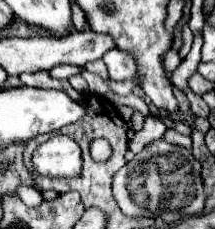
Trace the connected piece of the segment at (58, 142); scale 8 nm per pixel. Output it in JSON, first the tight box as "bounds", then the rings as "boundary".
{"bounds":[33,136,81,176],"boundary":[[[53,136],[37,148],[33,164],[39,174],[57,176],[79,176],[81,174],[81,148],[69,136]]]}

